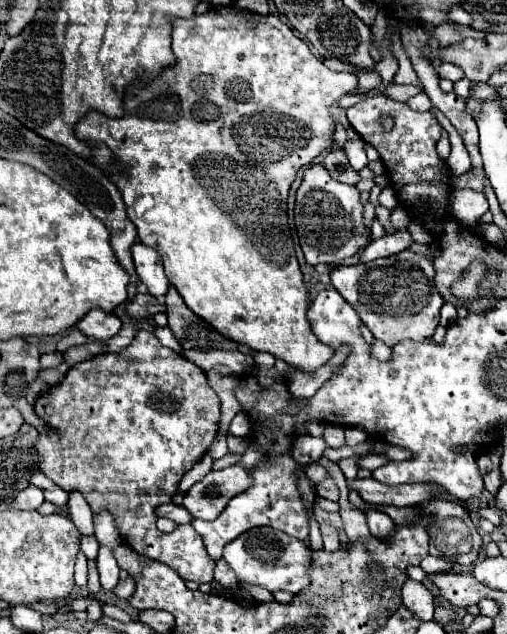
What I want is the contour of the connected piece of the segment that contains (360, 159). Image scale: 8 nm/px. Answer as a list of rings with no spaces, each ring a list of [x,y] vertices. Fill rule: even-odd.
[[[348,129],[348,143],[344,145],[344,151],[348,155],[348,161],[350,161],[350,167],[356,169],[356,171],[362,171],[366,165],[368,165],[368,159],[366,159],[366,151],[364,151],[364,141],[360,139],[360,135],[354,131],[354,129]]]

